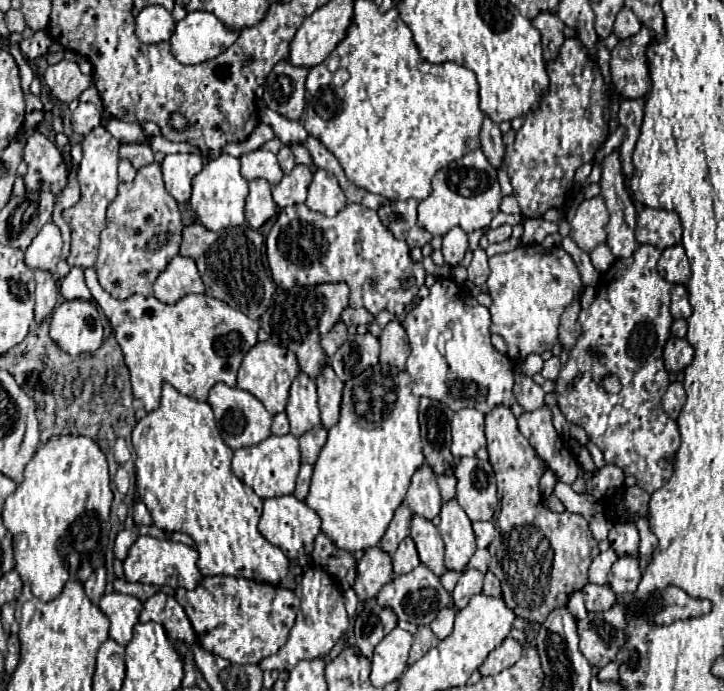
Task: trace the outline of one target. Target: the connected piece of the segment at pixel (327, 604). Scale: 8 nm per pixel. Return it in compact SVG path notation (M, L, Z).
M319 567L307 569L303 573L301 585L297 589L297 595L301 599L301 607L299 607L299 613L297 613L297 621L295 621L295 625L291 629L291 635L289 635L287 643L275 655L265 657L259 663L259 667L263 671L271 671L271 669L291 671L291 667L295 667L299 659L325 657L333 649L335 641L339 637L343 637L343 633L349 629L350 618L347 611L345 611L345 605L343 605L341 587L323 569L319 569Z

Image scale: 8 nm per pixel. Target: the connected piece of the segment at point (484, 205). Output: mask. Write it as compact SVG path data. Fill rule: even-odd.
M481 149L467 153L465 157L439 169L431 181L431 195L419 203L419 225L431 235L445 235L451 227L459 225L465 233L483 229L499 213L501 189L497 181L497 169L487 161Z

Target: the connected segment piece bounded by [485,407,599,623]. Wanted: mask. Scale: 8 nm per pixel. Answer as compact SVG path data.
M495 407L485 417L485 437L499 495L499 509L493 517L497 537L489 545L489 571L501 581L503 601L517 617L543 623L555 607L569 603L571 593L589 583L587 571L595 555L599 555L599 547L581 515L553 513L543 505L539 479L545 473L545 463L519 433L517 419L509 409Z

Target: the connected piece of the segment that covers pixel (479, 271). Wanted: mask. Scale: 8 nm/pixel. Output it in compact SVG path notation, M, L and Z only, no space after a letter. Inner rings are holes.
M483 249L473 251L473 259L471 259L471 265L467 267L467 271L469 271L469 281L473 281L477 287L485 285L487 275L489 275L489 265L487 265L487 255Z

